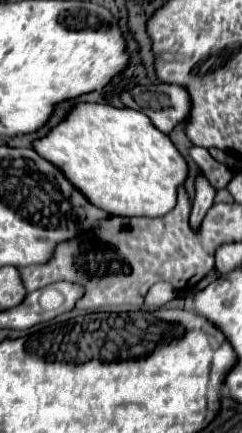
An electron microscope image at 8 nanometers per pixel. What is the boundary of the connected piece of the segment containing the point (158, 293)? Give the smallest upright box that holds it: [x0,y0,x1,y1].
[145,283,177,309]

